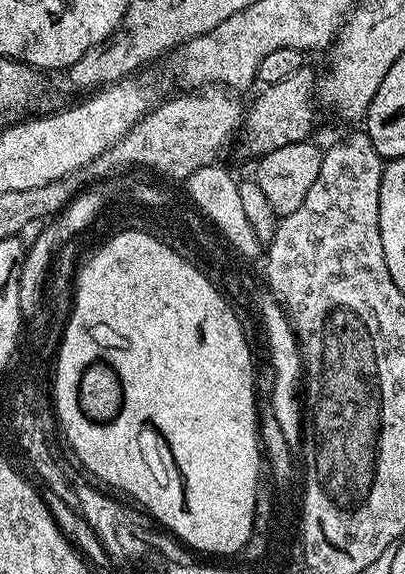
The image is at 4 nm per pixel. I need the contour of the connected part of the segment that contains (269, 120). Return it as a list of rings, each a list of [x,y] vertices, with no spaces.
[[[303,67],[295,71],[295,75],[289,75],[279,83],[264,86],[260,90],[262,93],[254,99],[253,106],[250,109],[248,106],[243,113],[243,132],[239,137],[242,155],[260,159],[271,151],[279,151],[279,147],[287,147],[287,143],[310,140],[315,86],[318,81],[318,74],[313,74],[309,67]]]

